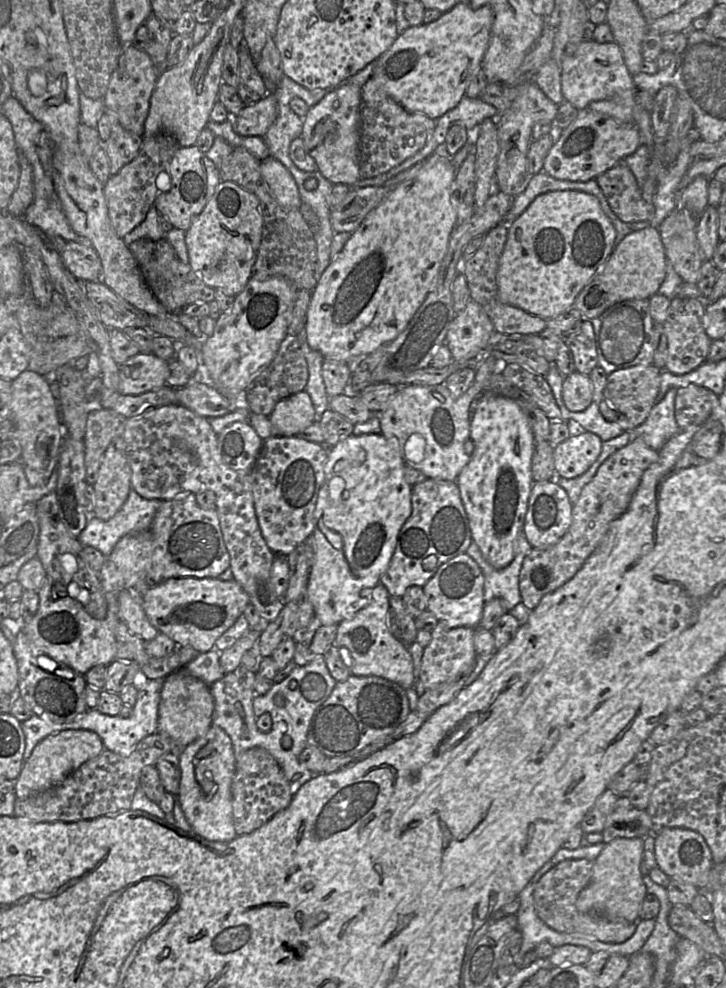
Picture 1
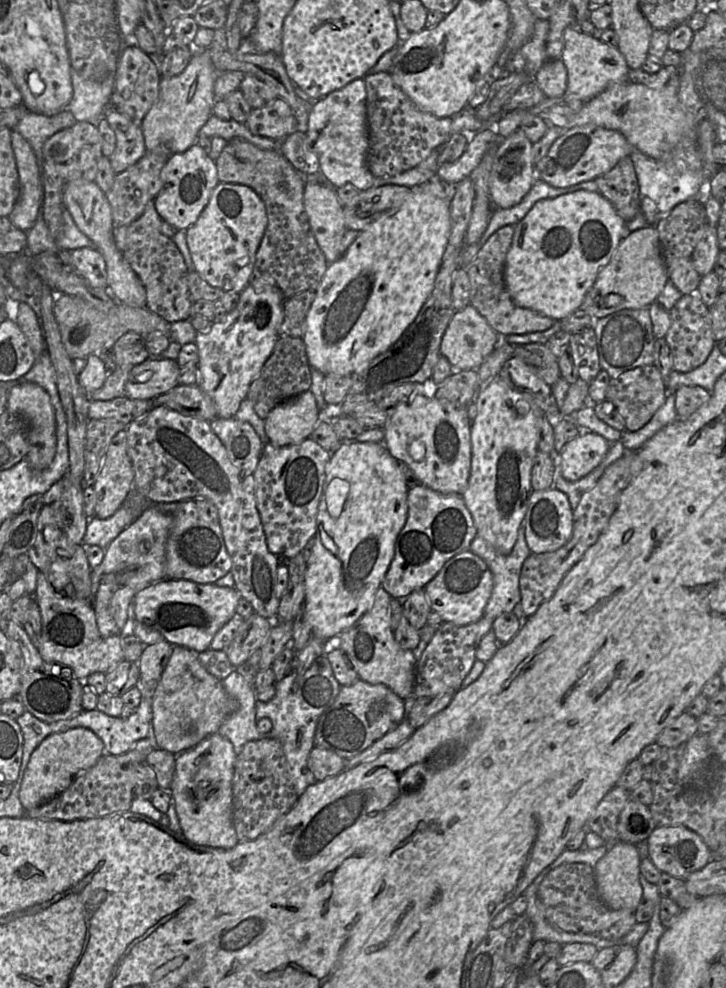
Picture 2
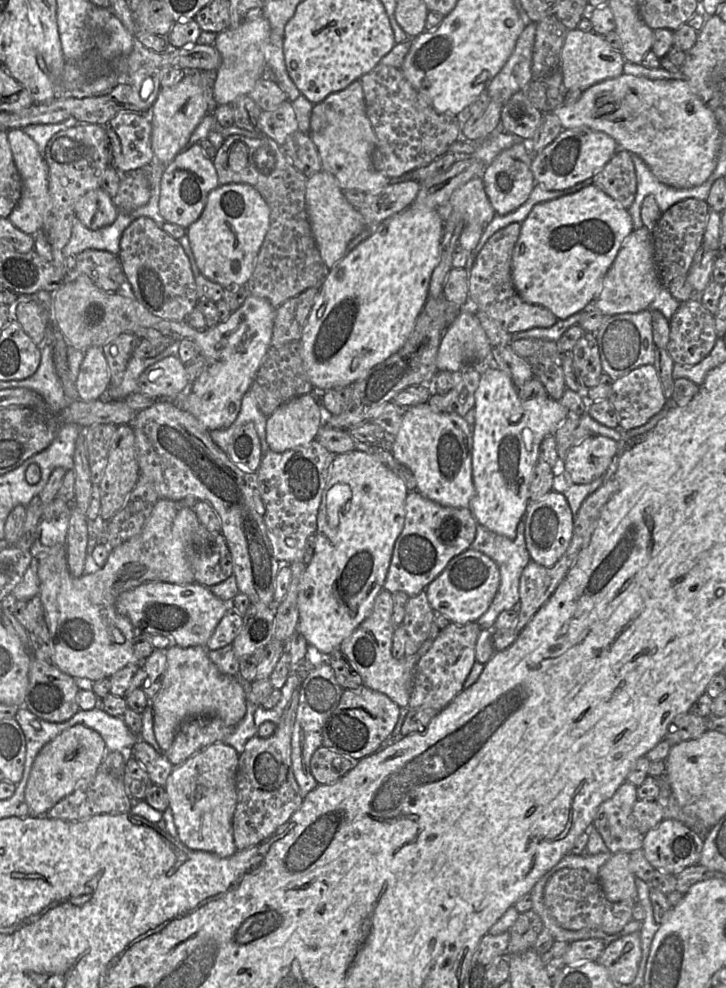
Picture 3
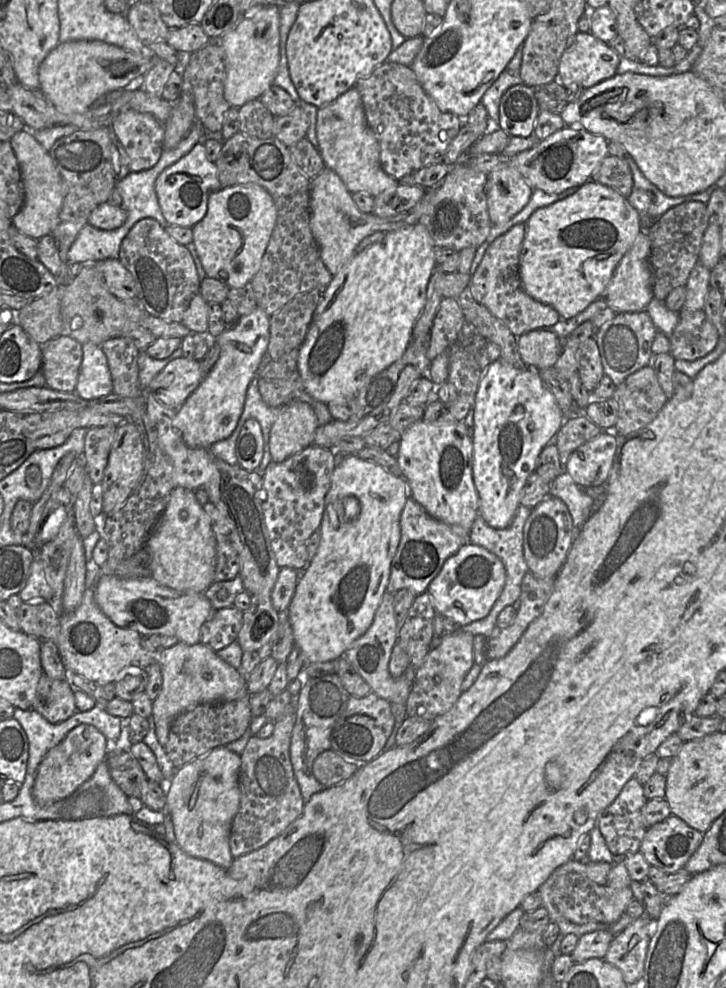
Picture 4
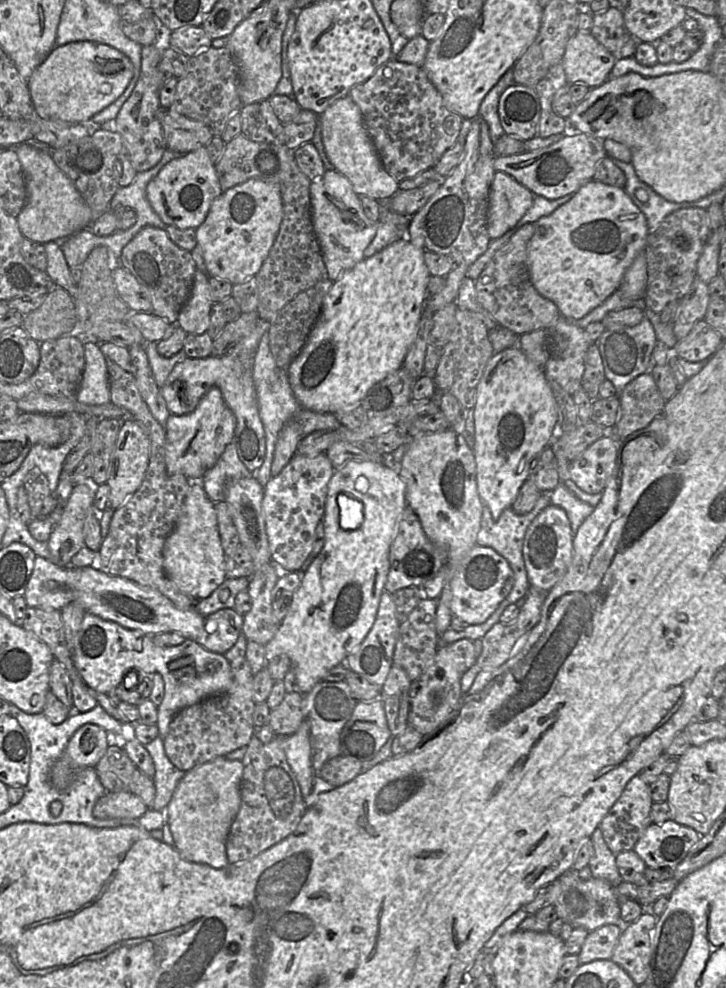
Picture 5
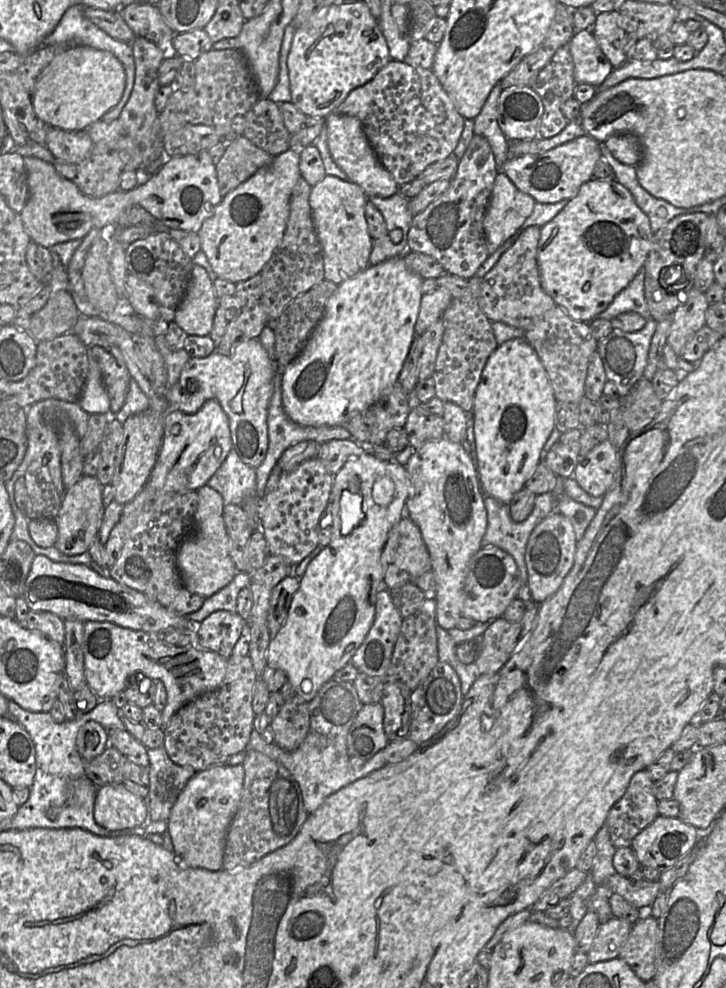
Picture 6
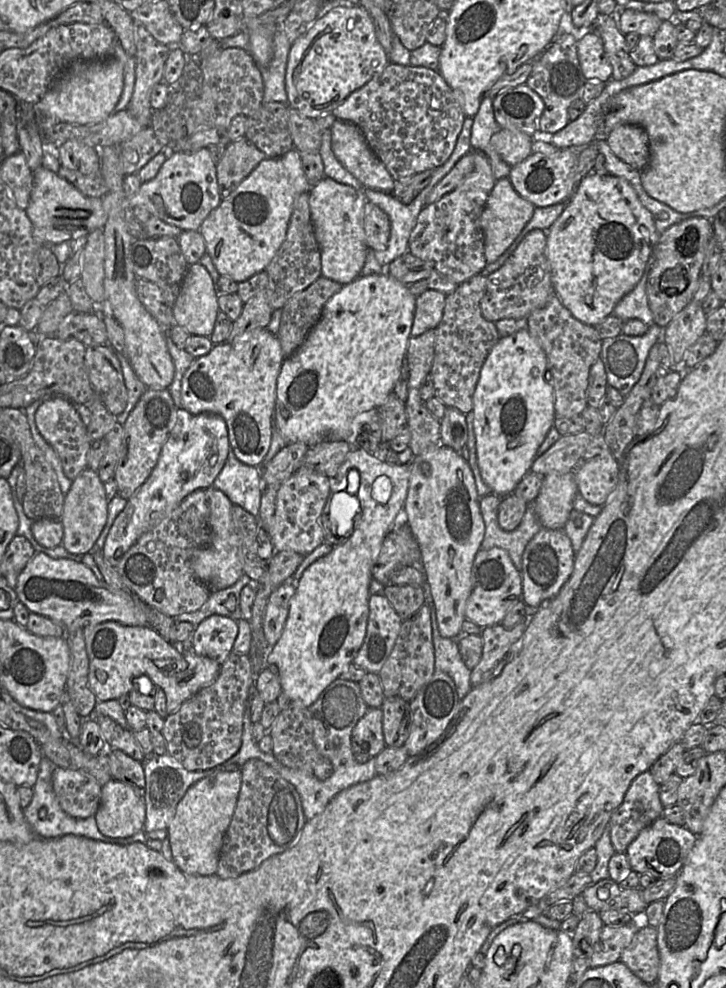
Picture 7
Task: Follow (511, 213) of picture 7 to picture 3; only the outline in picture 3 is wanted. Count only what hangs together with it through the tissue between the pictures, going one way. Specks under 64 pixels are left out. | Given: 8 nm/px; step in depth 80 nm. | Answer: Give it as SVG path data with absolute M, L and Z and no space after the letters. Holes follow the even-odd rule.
M523 141L503 150L483 172L484 190L497 215L509 214L522 206L536 184L531 170L530 142Z

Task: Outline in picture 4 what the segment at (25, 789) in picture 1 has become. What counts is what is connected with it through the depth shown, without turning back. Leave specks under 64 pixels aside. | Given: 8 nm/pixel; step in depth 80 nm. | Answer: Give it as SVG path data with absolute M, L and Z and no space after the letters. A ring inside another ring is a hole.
M80 724L48 751L38 766L32 796L36 803L47 806L72 797L89 780L109 754L109 742L95 726Z

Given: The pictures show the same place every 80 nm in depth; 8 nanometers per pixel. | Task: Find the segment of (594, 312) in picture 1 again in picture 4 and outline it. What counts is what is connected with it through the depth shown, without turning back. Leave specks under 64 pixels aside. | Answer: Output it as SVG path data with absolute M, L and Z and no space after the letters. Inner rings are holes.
M643 229L635 239L632 247L618 263L605 293L602 296L607 307L614 310L617 314L646 310L647 305L653 299L652 270L649 256L650 241L648 232Z

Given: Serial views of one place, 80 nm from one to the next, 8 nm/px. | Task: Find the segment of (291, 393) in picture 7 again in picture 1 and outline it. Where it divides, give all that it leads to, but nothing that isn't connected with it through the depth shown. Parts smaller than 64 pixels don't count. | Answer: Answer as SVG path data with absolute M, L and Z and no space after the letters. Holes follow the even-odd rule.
M434 151L434 153L421 163L421 167L418 169L415 177L396 185L387 198L378 207L373 209L365 217L360 226L351 234L350 239L344 245L340 254L330 262L312 291L312 298L305 321L305 335L309 346L313 350L320 352L324 358L348 362L356 357L364 357L373 352L381 345L395 339L406 328L434 284L447 252L451 233L456 227L457 214L451 200L452 186L456 178L456 172L457 168L453 165L451 156L441 156Z

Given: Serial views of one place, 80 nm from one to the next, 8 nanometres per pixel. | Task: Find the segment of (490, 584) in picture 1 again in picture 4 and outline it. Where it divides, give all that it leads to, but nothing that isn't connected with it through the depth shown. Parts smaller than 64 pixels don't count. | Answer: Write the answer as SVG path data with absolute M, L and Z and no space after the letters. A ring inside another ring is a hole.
M520 505L516 510L515 516L511 524L509 525L509 527L504 528L504 529L496 529L496 528L489 526L481 516L477 516L476 520L474 521L473 526L470 530L470 542L486 548L487 550L489 550L490 552L492 552L493 554L495 554L501 559L506 569L506 580L505 580L504 588L500 596L498 597L497 601L493 605L489 614L483 619L471 622L470 624L466 626L460 626L460 629L462 629L463 631L470 632L474 636L484 635L486 636L486 640L487 640L487 635L489 635L490 632L493 630L493 628L496 626L497 618L500 612L506 606L513 605L514 603L519 602L522 580L524 576L529 572L529 568L525 561L524 552L523 552L523 531L524 531L525 522L531 513L531 510L532 508L528 508L526 506Z

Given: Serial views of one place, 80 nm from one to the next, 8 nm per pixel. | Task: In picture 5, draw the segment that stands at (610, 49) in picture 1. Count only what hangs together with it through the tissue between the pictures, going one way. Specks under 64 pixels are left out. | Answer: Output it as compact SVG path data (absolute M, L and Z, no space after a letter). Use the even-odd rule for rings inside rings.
M580 30L568 42L562 58L568 83L582 83L591 89L608 79L615 62L616 57L590 31Z

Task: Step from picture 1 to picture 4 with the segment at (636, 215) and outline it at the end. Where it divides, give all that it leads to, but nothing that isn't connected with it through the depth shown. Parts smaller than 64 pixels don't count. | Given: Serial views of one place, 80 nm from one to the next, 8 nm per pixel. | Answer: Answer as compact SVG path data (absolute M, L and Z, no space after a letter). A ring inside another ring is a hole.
M608 155L594 172L593 181L609 186L628 198L633 189L633 175L625 158Z

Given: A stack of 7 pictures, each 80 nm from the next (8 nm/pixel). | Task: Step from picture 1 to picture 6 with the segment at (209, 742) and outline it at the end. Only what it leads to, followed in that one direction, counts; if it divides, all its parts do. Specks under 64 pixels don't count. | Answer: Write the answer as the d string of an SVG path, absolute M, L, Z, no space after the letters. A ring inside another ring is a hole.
M220 764L197 772L186 784L174 804L167 821L174 854L189 868L219 871L229 826L238 810L244 786L242 764Z

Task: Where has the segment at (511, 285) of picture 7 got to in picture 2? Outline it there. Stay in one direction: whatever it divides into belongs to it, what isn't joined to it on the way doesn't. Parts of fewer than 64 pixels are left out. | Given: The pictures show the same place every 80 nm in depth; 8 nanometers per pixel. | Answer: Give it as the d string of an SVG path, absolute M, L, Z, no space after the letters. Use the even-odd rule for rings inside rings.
M506 225L494 232L480 248L466 269L470 281L472 305L498 335L521 335L549 329L556 321L539 312L517 306L507 289L504 272L508 250L514 234L513 225Z

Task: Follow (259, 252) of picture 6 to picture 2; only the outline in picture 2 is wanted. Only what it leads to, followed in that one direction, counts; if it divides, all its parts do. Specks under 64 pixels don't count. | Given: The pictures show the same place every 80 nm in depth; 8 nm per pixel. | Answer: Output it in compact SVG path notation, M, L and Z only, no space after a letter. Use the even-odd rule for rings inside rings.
M219 182L199 218L185 233L196 272L213 287L241 293L249 284L267 222L265 204L252 188Z

